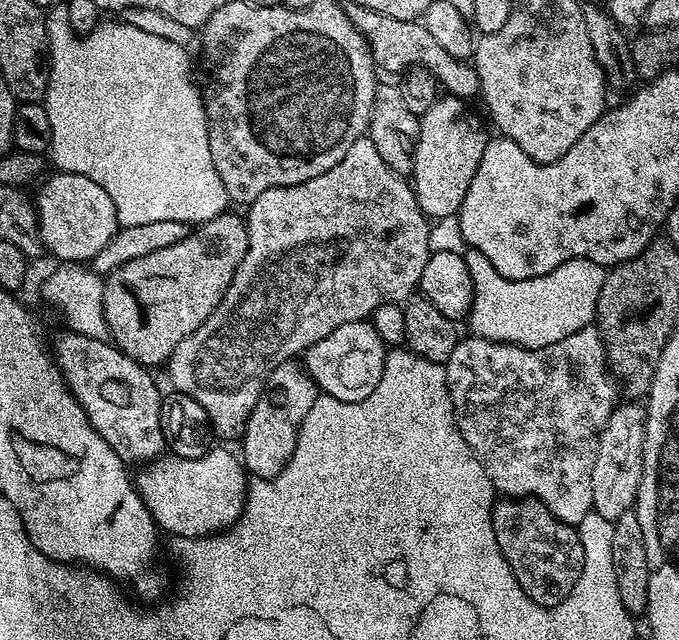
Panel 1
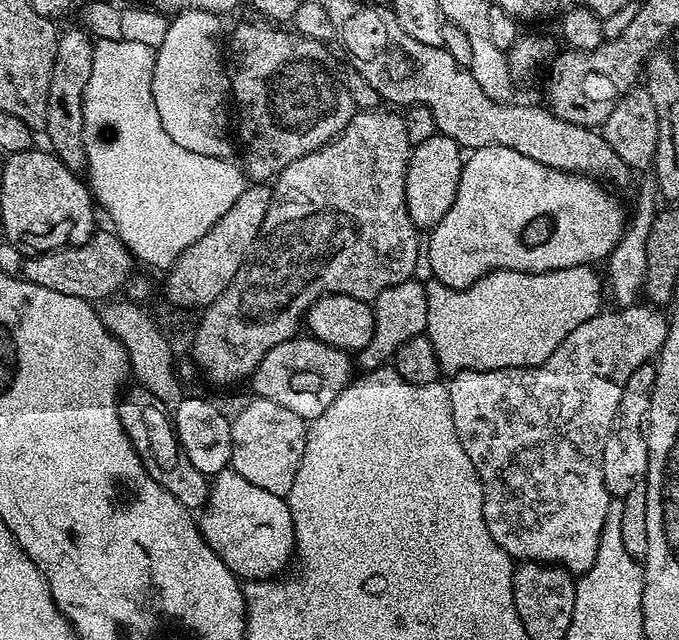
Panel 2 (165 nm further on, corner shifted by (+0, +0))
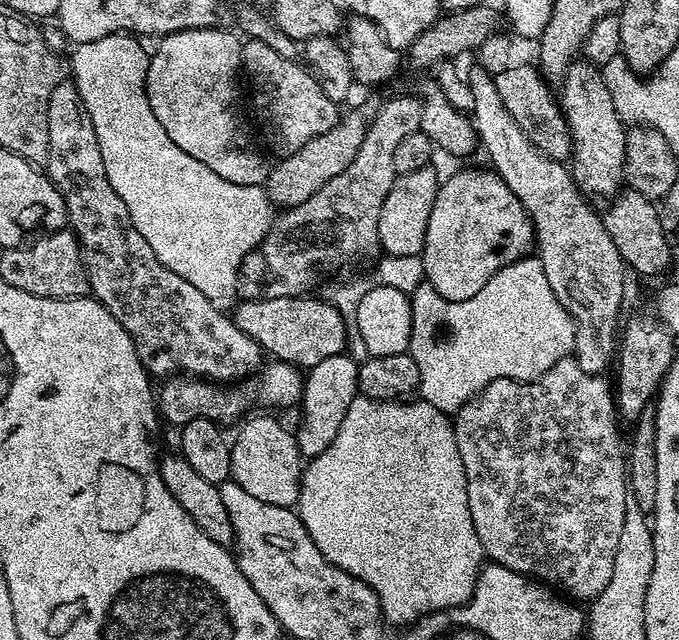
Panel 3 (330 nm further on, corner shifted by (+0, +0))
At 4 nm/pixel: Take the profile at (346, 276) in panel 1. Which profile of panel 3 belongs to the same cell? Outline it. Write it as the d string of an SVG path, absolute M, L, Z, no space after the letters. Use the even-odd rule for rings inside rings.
M396 96L393 100L382 103L376 109L376 115L368 124L362 144L358 146L356 157L346 170L342 170L336 178L330 178L318 194L306 198L306 202L291 205L287 210L275 217L272 228L264 236L259 248L255 248L240 264L238 277L242 288L252 298L282 298L283 296L304 296L307 288L315 280L323 278L327 272L335 268L344 268L355 260L364 260L375 252L381 251L378 238L378 214L382 214L382 202L386 202L386 194L390 194L390 186L396 181L394 170L394 149L402 143L406 134L417 131L420 127L421 101L412 96Z

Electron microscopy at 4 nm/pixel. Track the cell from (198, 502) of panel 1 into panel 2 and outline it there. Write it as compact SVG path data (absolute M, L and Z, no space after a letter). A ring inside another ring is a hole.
M231 466L224 469L211 481L208 490L208 502L198 516L200 533L205 542L226 562L228 569L241 581L270 580L281 575L280 572L288 563L293 563L296 535L294 522L288 509L285 497L270 494L270 490L262 490L254 486L254 482L246 482L242 474L238 474Z

